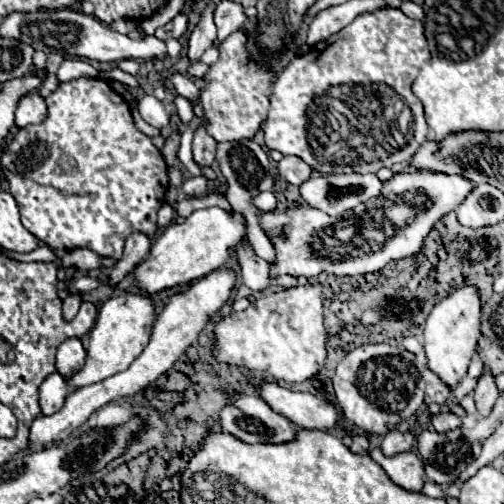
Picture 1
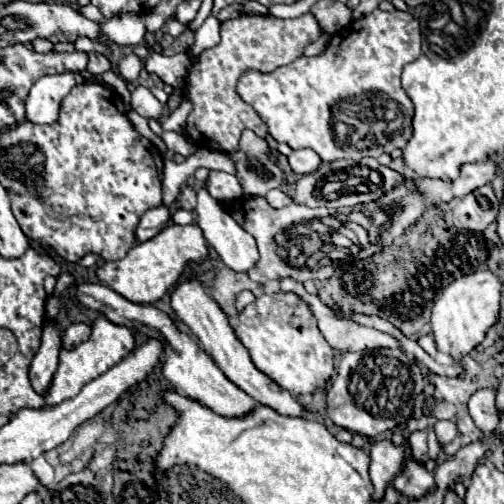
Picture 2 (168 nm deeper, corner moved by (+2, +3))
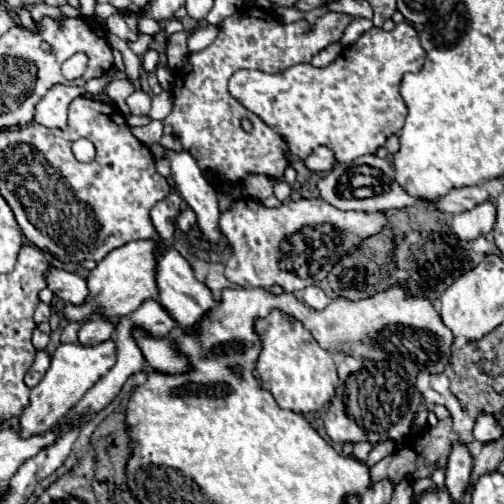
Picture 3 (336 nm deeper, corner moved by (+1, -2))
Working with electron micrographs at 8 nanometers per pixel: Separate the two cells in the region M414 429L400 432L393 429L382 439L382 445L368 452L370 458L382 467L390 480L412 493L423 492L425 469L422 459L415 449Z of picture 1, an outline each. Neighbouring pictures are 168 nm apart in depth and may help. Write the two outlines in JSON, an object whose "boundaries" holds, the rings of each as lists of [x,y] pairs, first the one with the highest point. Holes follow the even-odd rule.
{"boundaries":[[[[393,429],[382,439],[382,445],[379,448],[383,455],[394,456],[405,451],[414,450],[416,447],[416,434],[414,429],[408,429],[407,432],[400,432]]],[[[379,447],[368,452],[370,458],[382,467],[390,480],[412,493],[423,492],[425,469],[422,459],[416,450],[405,451],[394,456],[383,455]]]]}

